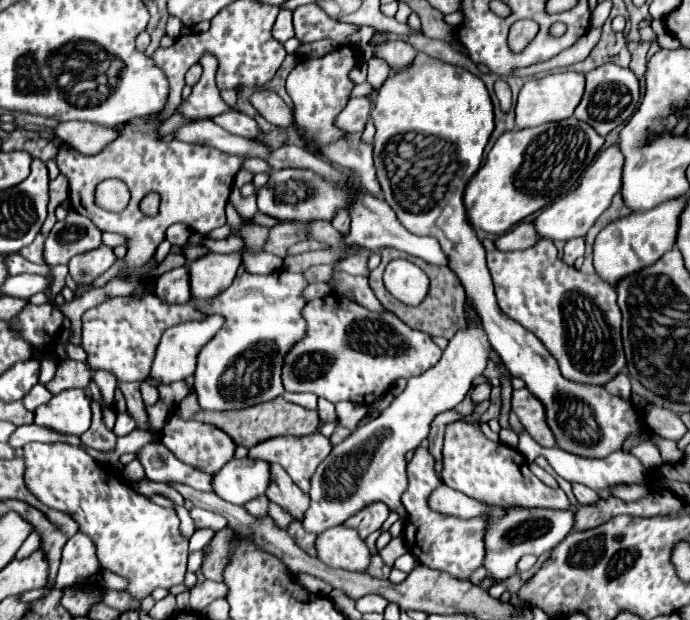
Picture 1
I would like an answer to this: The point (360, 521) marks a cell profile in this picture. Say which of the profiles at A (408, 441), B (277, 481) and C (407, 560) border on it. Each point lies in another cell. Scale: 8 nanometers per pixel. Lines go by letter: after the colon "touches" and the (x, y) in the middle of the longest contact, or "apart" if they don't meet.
A: touches (368, 504)
B: apart
C: apart

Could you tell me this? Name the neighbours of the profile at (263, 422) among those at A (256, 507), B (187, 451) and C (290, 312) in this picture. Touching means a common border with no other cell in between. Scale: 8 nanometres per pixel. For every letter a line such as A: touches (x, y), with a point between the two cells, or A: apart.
A: apart
B: touches (207, 424)
C: touches (231, 409)

